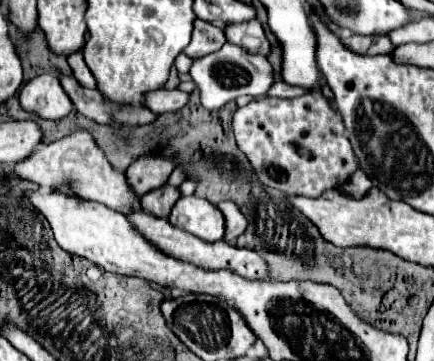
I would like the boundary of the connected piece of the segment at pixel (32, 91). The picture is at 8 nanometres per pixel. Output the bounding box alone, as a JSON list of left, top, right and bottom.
[19,74,73,120]

